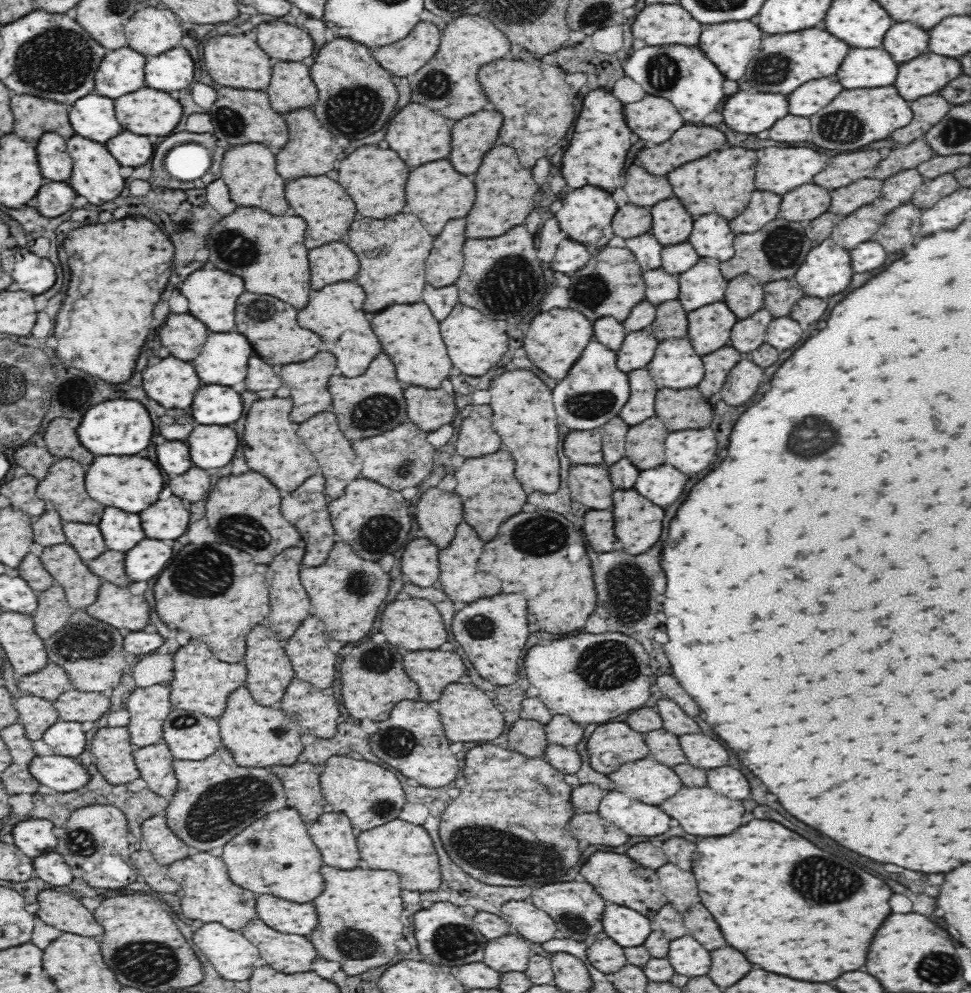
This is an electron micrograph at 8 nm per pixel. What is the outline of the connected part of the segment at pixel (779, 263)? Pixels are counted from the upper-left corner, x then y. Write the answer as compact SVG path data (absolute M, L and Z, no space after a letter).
M772 220L768 226L758 230L756 234L738 234L734 240L736 256L722 262L722 274L732 280L738 274L752 274L754 278L788 278L794 276L800 264L804 262L808 250L812 248L810 240L806 238L802 222L788 222L788 220Z

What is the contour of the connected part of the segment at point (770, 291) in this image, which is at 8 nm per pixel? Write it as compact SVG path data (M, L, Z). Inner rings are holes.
M794 280L767 282L764 286L764 306L770 310L774 318L788 316L796 300L802 298L802 290Z

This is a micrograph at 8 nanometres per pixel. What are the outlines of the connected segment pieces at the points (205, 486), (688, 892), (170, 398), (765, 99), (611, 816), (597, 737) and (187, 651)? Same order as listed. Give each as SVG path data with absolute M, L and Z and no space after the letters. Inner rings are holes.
M190 468L186 474L170 480L170 490L182 500L206 500L210 494L210 476L200 468Z
M672 863L664 864L655 872L658 875L662 895L681 914L687 911L692 904L700 902L700 896L696 890L698 886L696 886L692 872L684 872Z
M172 355L150 366L142 374L148 398L164 408L188 408L201 387L200 377L191 362Z
M738 92L724 104L724 122L742 134L758 134L768 130L776 120L788 114L784 94Z
M616 789L604 794L597 813L629 836L647 836L654 840L670 828L670 818L659 806L631 799Z
M624 722L602 723L586 742L590 766L596 772L609 775L624 763L648 757L644 742L644 736Z
M190 640L174 654L174 680L168 683L171 706L176 706L176 709L180 710L198 710L206 716L218 718L220 714L224 714L230 692L244 686L244 682L246 682L246 668L242 664L220 662L204 642Z

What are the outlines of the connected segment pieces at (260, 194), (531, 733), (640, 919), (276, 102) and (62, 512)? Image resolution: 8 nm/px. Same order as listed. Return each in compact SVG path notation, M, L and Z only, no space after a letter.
M246 144L228 150L222 160L222 180L228 184L232 200L240 206L258 206L276 216L288 210L288 202L284 198L284 178L276 174L276 160L268 146Z
M526 718L515 720L508 730L506 744L508 749L520 752L524 756L542 756L547 746L544 724Z
M609 902L601 916L602 931L624 948L643 945L654 928L643 914Z
M278 62L272 70L272 82L266 88L272 108L280 114L304 108L316 102L318 90L302 62Z
M70 458L52 464L48 474L37 483L37 495L46 506L56 509L64 522L100 522L104 506L94 502L84 488L84 468Z

